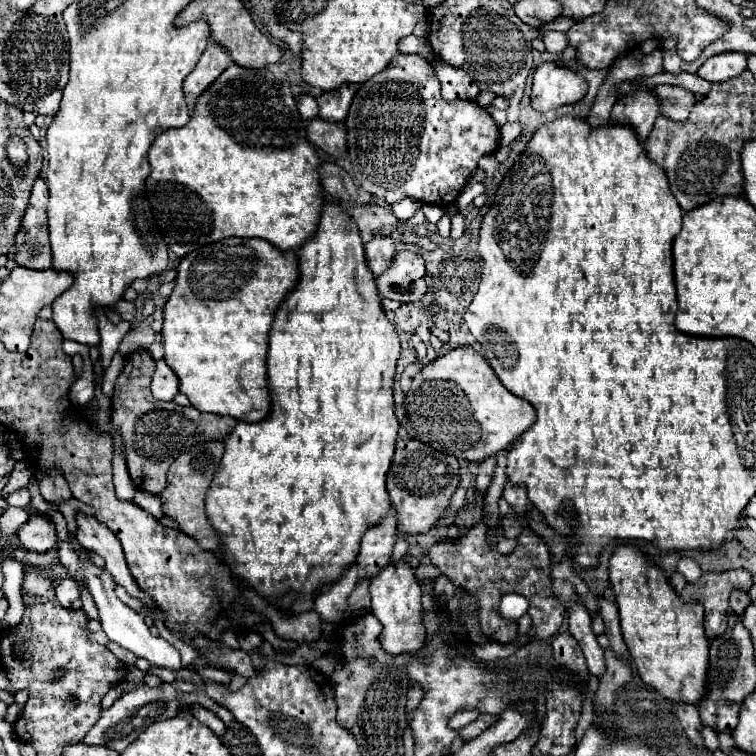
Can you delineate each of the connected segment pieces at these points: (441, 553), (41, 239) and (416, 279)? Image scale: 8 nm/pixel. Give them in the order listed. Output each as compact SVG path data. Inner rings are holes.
M485 522L471 526L467 534L459 536L457 540L435 542L427 552L431 562L439 568L441 574L445 574L453 584L459 584L461 588L469 590L479 600L477 604L479 604L479 620L481 620L483 634L503 644L513 642L513 622L499 620L499 616L493 614L493 610L497 610L497 600L501 594L517 592L531 600L529 616L533 618L533 630L531 630L533 638L545 640L555 636L565 616L563 602L551 590L553 582L549 572L549 564L551 564L549 548L541 540L541 536L531 532L531 528L525 528L525 530L527 532L519 534L517 548L511 554L499 554L489 546L489 536L487 536L489 526Z
M37 176L29 198L29 206L25 210L21 232L17 234L17 246L13 248L15 260L25 268L33 268L33 270L51 268L47 200L49 200L49 188L45 180Z
M415 250L397 252L393 264L377 278L377 288L381 298L391 298L403 304L421 300L427 292L423 256Z

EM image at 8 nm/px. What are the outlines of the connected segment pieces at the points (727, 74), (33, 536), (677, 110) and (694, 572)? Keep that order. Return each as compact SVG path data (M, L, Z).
M725 52L711 56L703 62L697 74L709 82L725 82L739 76L747 68L747 56L743 52Z
M33 514L27 524L19 528L19 546L33 552L47 552L57 546L57 530L45 514Z
M657 86L655 92L661 98L661 114L671 120L685 120L695 104L695 96L681 86Z
M683 556L683 558L679 560L677 570L685 576L687 582L695 582L695 580L701 576L701 568L699 568L699 564L697 564L693 558L689 558L689 556Z

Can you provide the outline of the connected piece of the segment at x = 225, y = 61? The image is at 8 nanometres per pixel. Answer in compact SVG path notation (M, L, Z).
M209 42L207 50L203 52L201 60L197 62L195 70L183 82L183 94L189 106L195 104L197 96L231 64L231 54L225 46L217 42Z

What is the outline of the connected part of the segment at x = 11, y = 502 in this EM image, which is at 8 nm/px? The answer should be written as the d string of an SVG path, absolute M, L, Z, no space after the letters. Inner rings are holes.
M23 488L23 490L11 494L6 502L9 506L30 507L31 498L28 488Z

